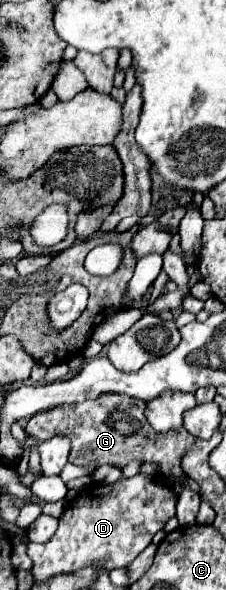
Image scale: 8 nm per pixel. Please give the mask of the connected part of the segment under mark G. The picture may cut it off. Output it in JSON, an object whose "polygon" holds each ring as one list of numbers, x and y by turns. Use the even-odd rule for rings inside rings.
{"polygon":[[100,395,94,401,84,401,72,407,54,407,34,415,26,423,26,433,40,441,48,441,54,435,68,437,72,445,68,461,72,465,100,467,104,463,112,463,122,469,130,461,138,459,142,463,152,461,160,465,160,473,166,477,182,477,184,471,180,467,180,457,188,447,192,447,196,437,188,433,188,441,178,441,178,431,154,431,144,417,144,409,146,401,132,399,128,395]]}

